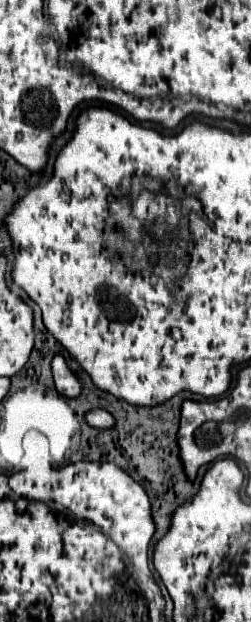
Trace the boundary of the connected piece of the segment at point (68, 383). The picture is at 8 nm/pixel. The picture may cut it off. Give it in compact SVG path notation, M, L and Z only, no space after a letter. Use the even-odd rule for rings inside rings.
M56 355L52 361L52 373L54 373L54 383L58 393L64 397L78 397L82 391L82 381L80 377L66 365L66 359L62 355Z

